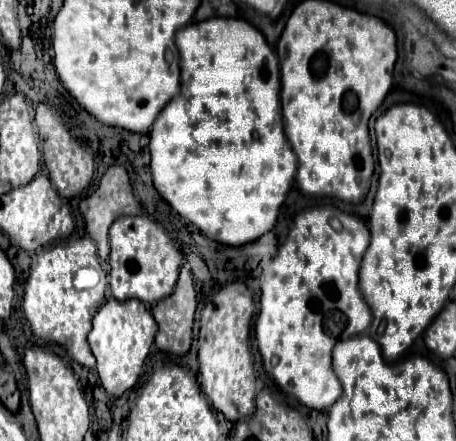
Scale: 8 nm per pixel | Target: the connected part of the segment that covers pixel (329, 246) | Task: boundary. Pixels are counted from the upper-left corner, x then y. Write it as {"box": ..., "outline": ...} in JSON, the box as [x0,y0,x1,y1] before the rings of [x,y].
{"box":[256,206,372,410],"outline":[[[316,206],[316,208],[310,208],[306,212],[302,212],[300,216],[296,216],[294,220],[294,226],[286,238],[286,242],[278,248],[264,280],[262,280],[262,294],[260,294],[260,314],[258,314],[258,320],[256,320],[256,344],[258,344],[258,350],[262,354],[262,362],[264,362],[264,368],[266,372],[276,380],[276,384],[288,392],[288,394],[294,394],[304,406],[308,408],[314,408],[314,410],[326,410],[330,408],[342,394],[342,384],[338,380],[338,376],[334,374],[334,368],[332,368],[332,348],[336,342],[340,340],[346,340],[346,338],[352,338],[360,332],[364,332],[370,322],[372,322],[372,312],[370,312],[370,306],[366,304],[360,288],[358,288],[358,272],[360,272],[360,264],[362,264],[362,258],[364,258],[364,252],[370,244],[370,230],[368,230],[368,224],[358,218],[358,216],[352,216],[348,212],[342,212],[340,208],[336,206]]]}

